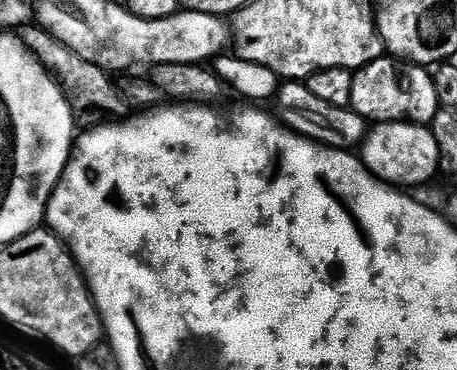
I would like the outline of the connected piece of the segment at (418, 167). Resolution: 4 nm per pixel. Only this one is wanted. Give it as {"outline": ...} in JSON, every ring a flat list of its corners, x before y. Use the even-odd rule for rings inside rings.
{"outline":[[377,124,363,141,363,163,378,180,401,190,413,190,438,175,441,155,437,140,428,127,420,124]]}

